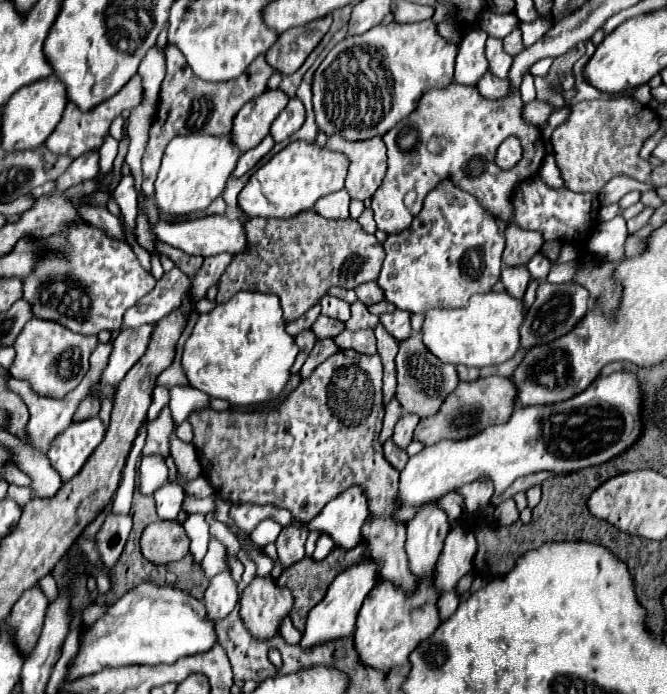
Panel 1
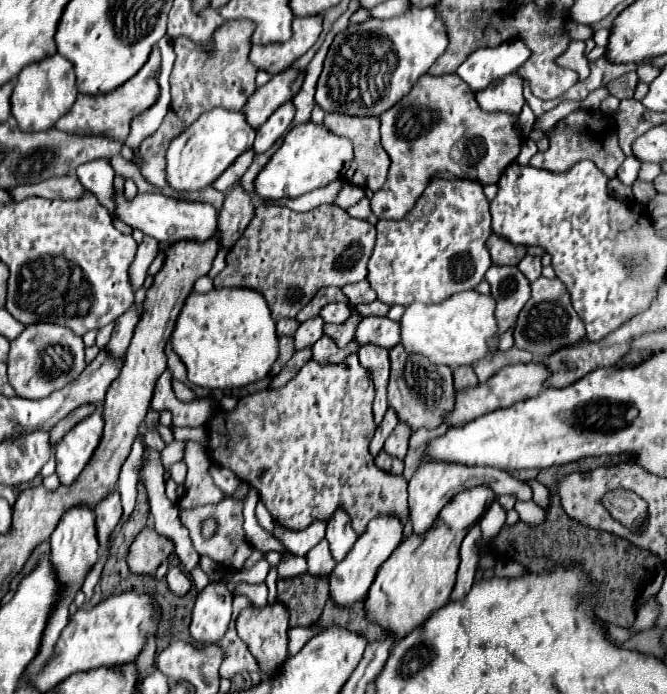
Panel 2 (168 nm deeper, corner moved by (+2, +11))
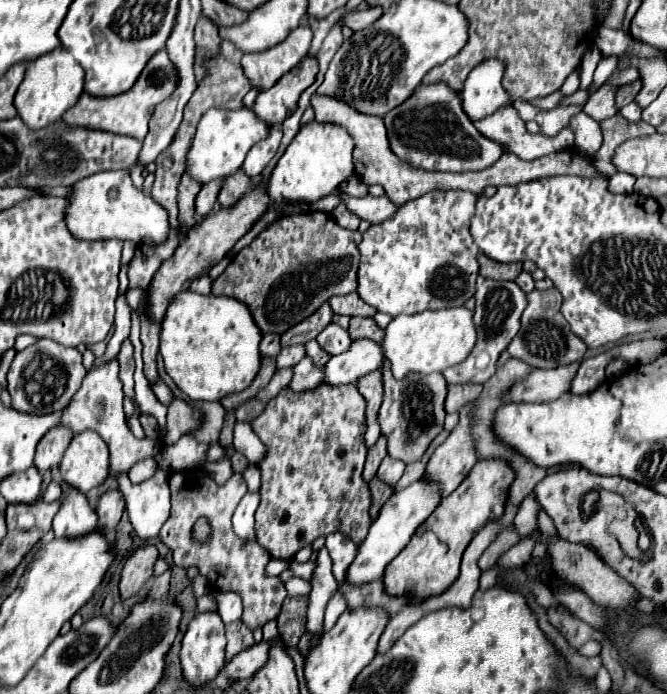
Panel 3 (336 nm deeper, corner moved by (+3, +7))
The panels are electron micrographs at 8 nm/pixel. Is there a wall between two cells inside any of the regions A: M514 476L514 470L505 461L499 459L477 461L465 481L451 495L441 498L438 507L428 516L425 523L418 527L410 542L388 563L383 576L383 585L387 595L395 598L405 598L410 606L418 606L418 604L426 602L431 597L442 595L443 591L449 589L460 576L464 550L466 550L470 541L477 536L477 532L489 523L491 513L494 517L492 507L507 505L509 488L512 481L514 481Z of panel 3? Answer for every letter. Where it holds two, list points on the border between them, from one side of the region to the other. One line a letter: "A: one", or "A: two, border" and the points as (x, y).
A: one

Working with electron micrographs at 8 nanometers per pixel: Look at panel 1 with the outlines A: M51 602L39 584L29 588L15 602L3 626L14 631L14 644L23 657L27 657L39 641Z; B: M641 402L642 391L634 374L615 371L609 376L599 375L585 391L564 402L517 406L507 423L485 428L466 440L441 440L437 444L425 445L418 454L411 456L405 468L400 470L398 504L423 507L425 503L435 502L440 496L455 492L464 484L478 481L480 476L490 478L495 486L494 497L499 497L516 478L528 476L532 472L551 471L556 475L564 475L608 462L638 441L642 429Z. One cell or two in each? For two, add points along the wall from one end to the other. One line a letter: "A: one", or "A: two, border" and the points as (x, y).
A: one
B: one

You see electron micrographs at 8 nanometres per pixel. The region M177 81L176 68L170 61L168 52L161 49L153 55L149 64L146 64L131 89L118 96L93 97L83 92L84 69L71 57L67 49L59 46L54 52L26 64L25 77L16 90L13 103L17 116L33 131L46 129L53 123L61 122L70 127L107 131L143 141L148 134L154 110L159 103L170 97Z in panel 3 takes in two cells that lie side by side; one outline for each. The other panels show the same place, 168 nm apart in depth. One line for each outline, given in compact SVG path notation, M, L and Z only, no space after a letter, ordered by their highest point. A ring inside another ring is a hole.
M59 46L54 52L26 64L24 80L20 82L13 99L17 116L20 116L27 128L33 131L46 129L53 123L61 122L62 115L77 103L80 94L83 93L84 82L84 69L80 63L71 57L67 49Z
M161 49L153 55L149 64L142 70L141 76L125 93L113 97L93 97L83 92L72 108L62 115L61 123L70 127L82 127L97 131L107 131L115 135L126 135L143 141L149 131L150 118L157 105L170 97L178 81L174 64L168 52Z

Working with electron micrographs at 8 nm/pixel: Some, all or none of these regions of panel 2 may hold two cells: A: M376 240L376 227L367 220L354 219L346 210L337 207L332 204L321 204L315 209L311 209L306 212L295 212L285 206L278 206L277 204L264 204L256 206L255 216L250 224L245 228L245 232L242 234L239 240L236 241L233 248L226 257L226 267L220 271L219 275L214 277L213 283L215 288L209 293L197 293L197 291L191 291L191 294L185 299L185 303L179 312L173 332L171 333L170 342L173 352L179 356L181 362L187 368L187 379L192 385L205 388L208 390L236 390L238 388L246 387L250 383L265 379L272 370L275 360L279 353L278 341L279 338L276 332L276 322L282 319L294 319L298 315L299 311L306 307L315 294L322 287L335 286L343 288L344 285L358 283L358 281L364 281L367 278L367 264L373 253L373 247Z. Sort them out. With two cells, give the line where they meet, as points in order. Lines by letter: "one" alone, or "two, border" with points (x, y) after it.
A: two, border (214, 288), (232, 286), (253, 288), (263, 297), (270, 315), (276, 321)

